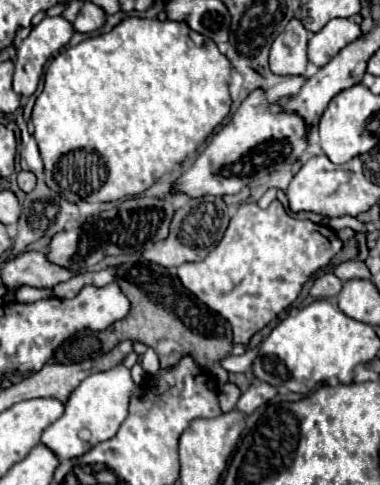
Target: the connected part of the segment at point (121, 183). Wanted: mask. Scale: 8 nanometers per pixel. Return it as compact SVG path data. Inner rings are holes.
M125 18L111 32L87 38L79 42L77 46L69 46L63 52L59 52L59 56L51 60L45 72L45 86L43 86L43 92L35 100L33 116L31 116L31 122L35 128L33 136L39 144L39 152L45 164L47 186L55 190L57 194L61 194L61 198L65 198L67 202L78 202L80 213L88 218L95 214L96 205L121 200L125 196L137 196L143 190L147 190L157 178L161 178L165 172L171 172L173 164L181 164L189 154L193 154L199 148L199 144L203 144L207 136L215 130L215 126L219 126L223 118L229 114L229 108L231 108L229 84L233 78L233 72L237 70L227 60L227 48L229 48L229 40L223 44L215 44L211 38L205 38L203 34L197 34L195 30L185 26L185 22Z

